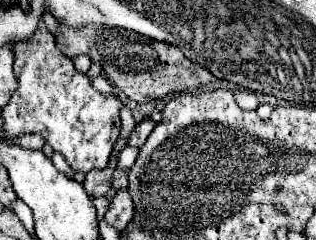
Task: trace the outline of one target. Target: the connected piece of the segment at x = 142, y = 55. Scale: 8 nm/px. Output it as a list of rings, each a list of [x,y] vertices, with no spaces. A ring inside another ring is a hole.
[[[57,23],[55,41],[59,51],[63,51],[71,59],[83,53],[89,55],[93,63],[99,63],[103,67],[109,81],[115,81],[115,87],[137,103],[145,103],[149,99],[159,99],[169,93],[181,93],[205,85],[213,77],[205,67],[191,63],[177,47],[117,27],[79,29],[79,27],[65,27],[65,23]]]

